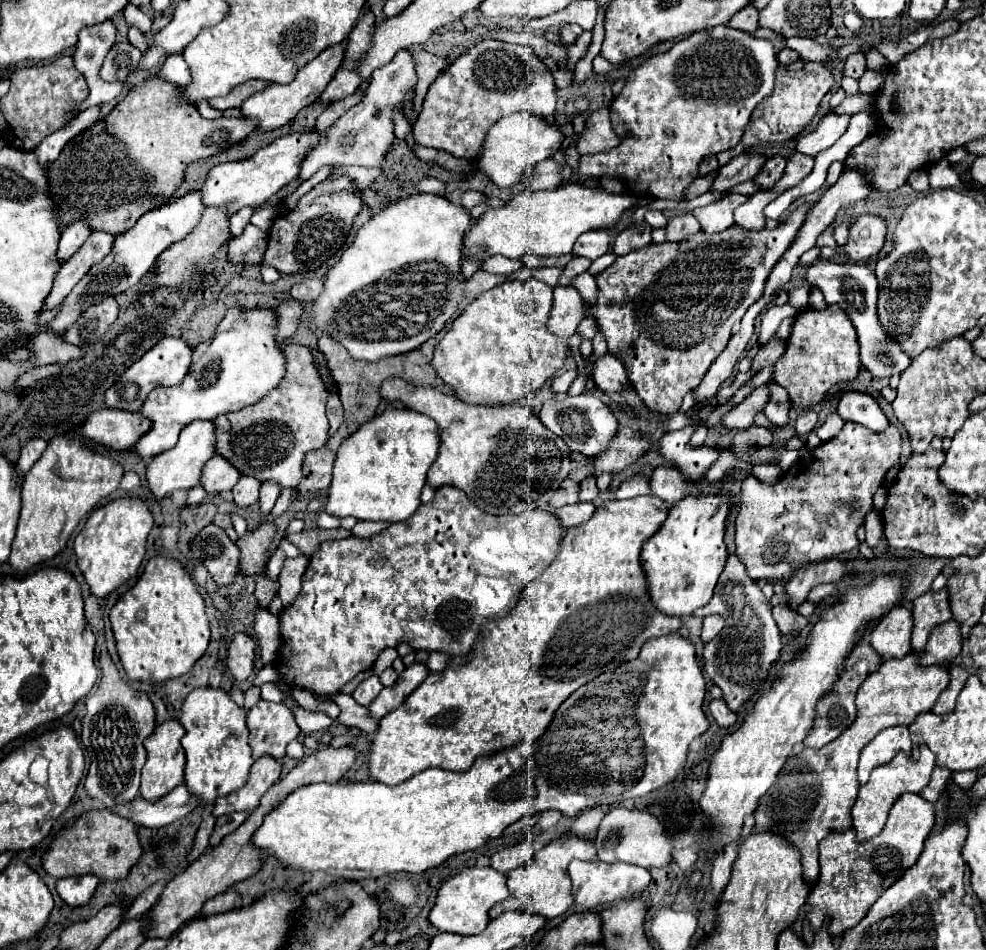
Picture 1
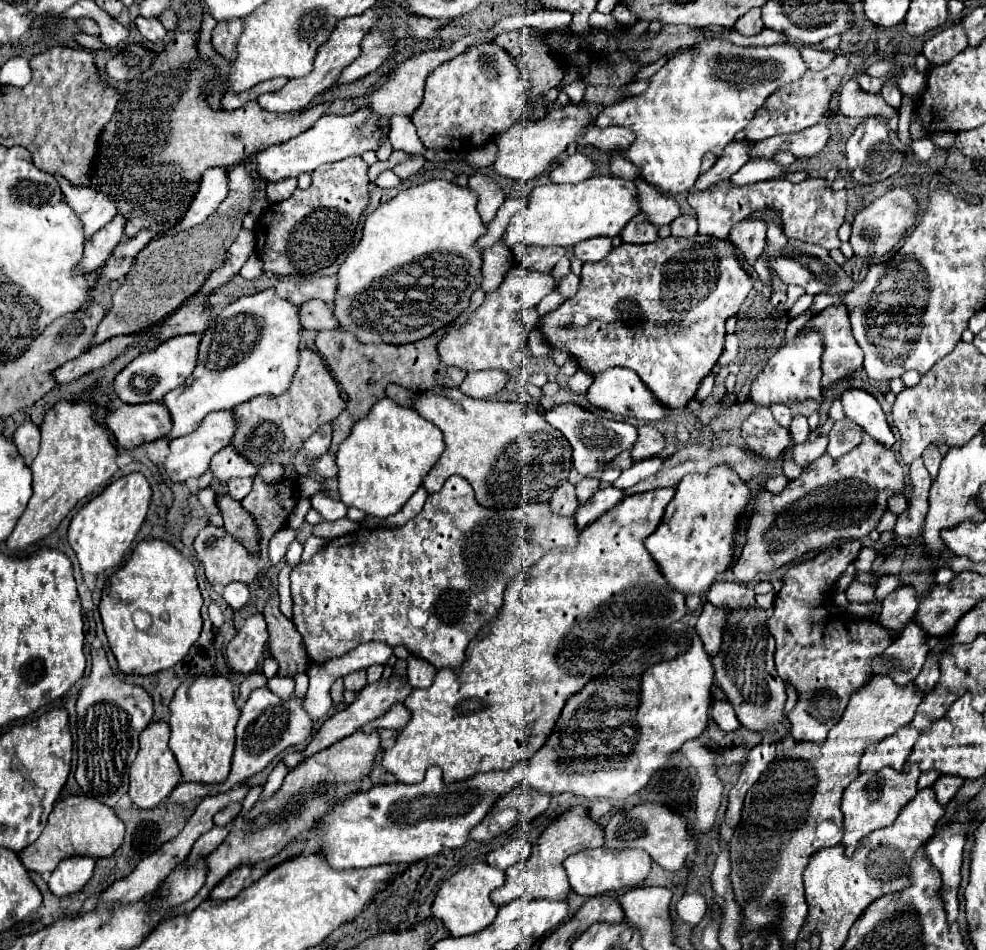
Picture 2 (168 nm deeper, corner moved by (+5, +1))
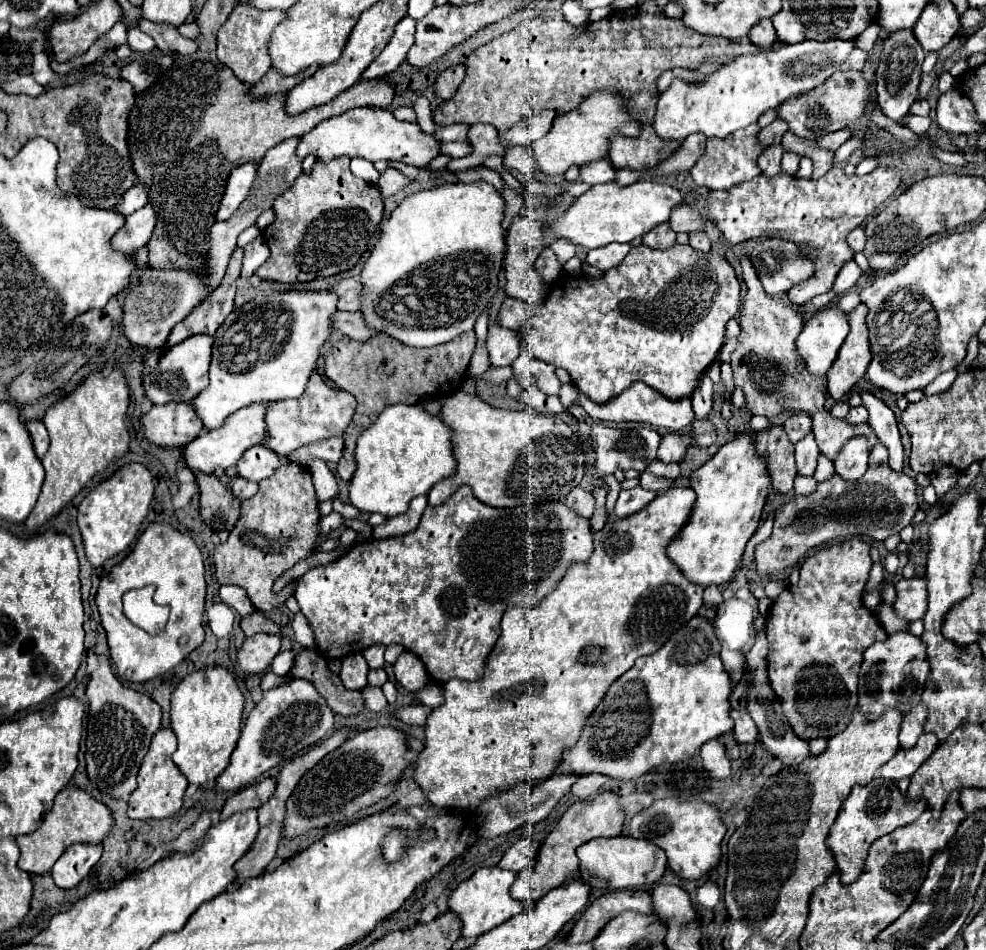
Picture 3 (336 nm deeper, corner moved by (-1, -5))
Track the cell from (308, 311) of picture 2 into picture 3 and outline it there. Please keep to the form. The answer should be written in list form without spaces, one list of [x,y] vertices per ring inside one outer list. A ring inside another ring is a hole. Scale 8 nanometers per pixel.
[[[336,312],[332,322],[334,322],[336,330],[344,332],[352,340],[370,340],[380,334],[378,330],[374,330],[372,326],[366,324],[366,320],[362,318],[360,312]]]

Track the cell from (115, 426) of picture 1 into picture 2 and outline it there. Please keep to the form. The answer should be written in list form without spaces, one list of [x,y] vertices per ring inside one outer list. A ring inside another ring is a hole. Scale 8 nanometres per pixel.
[[[160,402],[150,404],[122,404],[118,410],[110,410],[106,426],[116,436],[122,448],[136,448],[144,442],[154,442],[166,436],[172,428],[170,416]]]

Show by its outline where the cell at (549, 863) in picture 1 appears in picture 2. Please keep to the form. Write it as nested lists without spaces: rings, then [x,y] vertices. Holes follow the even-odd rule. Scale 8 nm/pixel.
[[[584,806],[570,808],[542,832],[538,842],[532,846],[532,856],[528,860],[522,860],[506,870],[506,882],[502,888],[496,888],[492,892],[492,902],[500,908],[524,896],[526,892],[532,896],[532,900],[566,900],[570,884],[566,878],[564,860],[576,852],[588,848],[600,848],[602,844],[604,844],[604,832],[594,820],[590,820],[588,810]]]

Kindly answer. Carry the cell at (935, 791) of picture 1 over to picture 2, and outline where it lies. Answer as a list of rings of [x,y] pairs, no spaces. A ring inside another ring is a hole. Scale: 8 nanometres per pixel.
[[[940,776],[938,780],[936,780],[936,784],[932,786],[932,790],[936,792],[936,798],[938,798],[938,802],[942,804],[942,806],[946,806],[948,804],[948,800],[956,794],[956,790],[962,786],[962,778],[958,778],[958,776]]]

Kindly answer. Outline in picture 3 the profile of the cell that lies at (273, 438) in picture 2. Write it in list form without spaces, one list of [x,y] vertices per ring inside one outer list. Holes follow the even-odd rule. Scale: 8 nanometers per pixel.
[[[314,372],[308,380],[308,386],[304,394],[296,400],[280,400],[280,402],[270,402],[266,422],[268,422],[268,438],[264,446],[276,450],[280,456],[288,456],[290,452],[332,438],[332,436],[342,436],[348,422],[352,420],[356,408],[356,400],[348,392],[340,392],[336,388],[330,388],[318,372]]]

